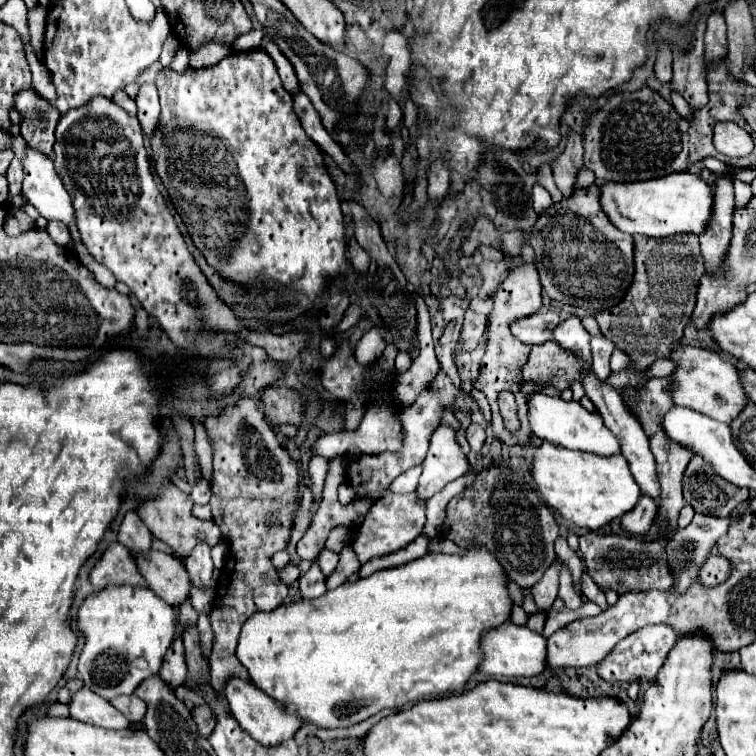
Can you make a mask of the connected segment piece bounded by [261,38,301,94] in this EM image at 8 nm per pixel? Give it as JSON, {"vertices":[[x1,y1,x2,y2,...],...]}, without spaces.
{"vertices":[[267,38,261,42,261,46,263,46,263,50,269,52,269,56,273,58,273,62,275,62,275,66,277,66,277,70,279,70,281,82,283,82,283,86,287,88,287,92,291,92,291,94,301,92,301,90,299,90,299,80,297,80,297,76,295,76,295,70,291,68,291,62,287,60,287,56,283,56,283,52,279,52,279,46,273,44,273,42,267,40]]}

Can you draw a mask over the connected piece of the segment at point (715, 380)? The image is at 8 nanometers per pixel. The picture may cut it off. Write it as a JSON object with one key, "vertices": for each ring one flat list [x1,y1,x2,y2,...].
{"vertices":[[685,344,675,346,669,360,677,364,673,374,669,376,669,396,677,406,697,410,725,424,729,424,741,412,743,404,747,402,747,394,743,392,737,368,731,362,721,360,715,352]]}

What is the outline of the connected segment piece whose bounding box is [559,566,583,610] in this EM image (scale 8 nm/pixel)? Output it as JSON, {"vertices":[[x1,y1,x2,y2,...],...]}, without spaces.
{"vertices":[[563,566,561,570,561,576,559,576,559,598,565,602,565,608,571,608,571,610,577,610,579,606,583,606,583,600,581,596,575,592,573,584,571,584,571,574,569,570]]}

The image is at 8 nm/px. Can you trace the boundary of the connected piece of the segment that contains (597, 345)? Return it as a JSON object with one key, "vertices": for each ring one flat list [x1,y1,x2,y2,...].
{"vertices":[[599,334,599,336,591,336,591,348,593,348,593,372,599,376,599,380,605,380,611,374,609,356,615,344,607,336]]}

